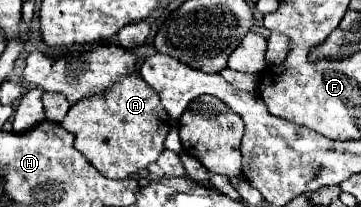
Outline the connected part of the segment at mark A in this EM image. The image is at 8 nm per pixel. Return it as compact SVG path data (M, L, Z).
M136 75L120 77L104 95L72 105L60 127L74 135L74 147L108 179L126 179L154 163L170 131L168 113L160 107L156 91Z

